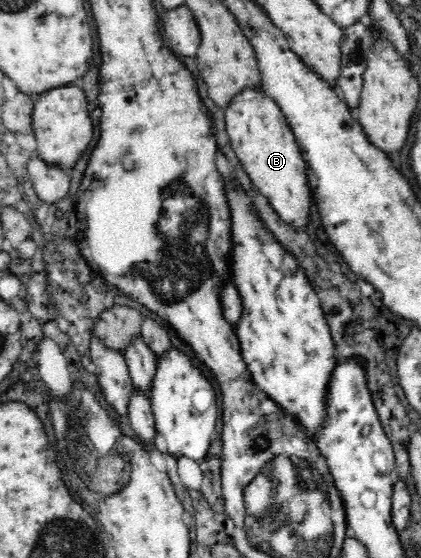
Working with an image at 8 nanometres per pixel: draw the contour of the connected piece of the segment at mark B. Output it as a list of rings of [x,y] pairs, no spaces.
[[[261,86],[240,91],[225,109],[225,126],[230,137],[232,150],[242,164],[244,173],[248,174],[256,189],[264,195],[284,223],[289,223],[294,229],[304,231],[310,223],[310,204],[314,202],[311,187],[306,173],[306,162],[300,152],[297,140],[290,129],[280,106],[270,99]]]

